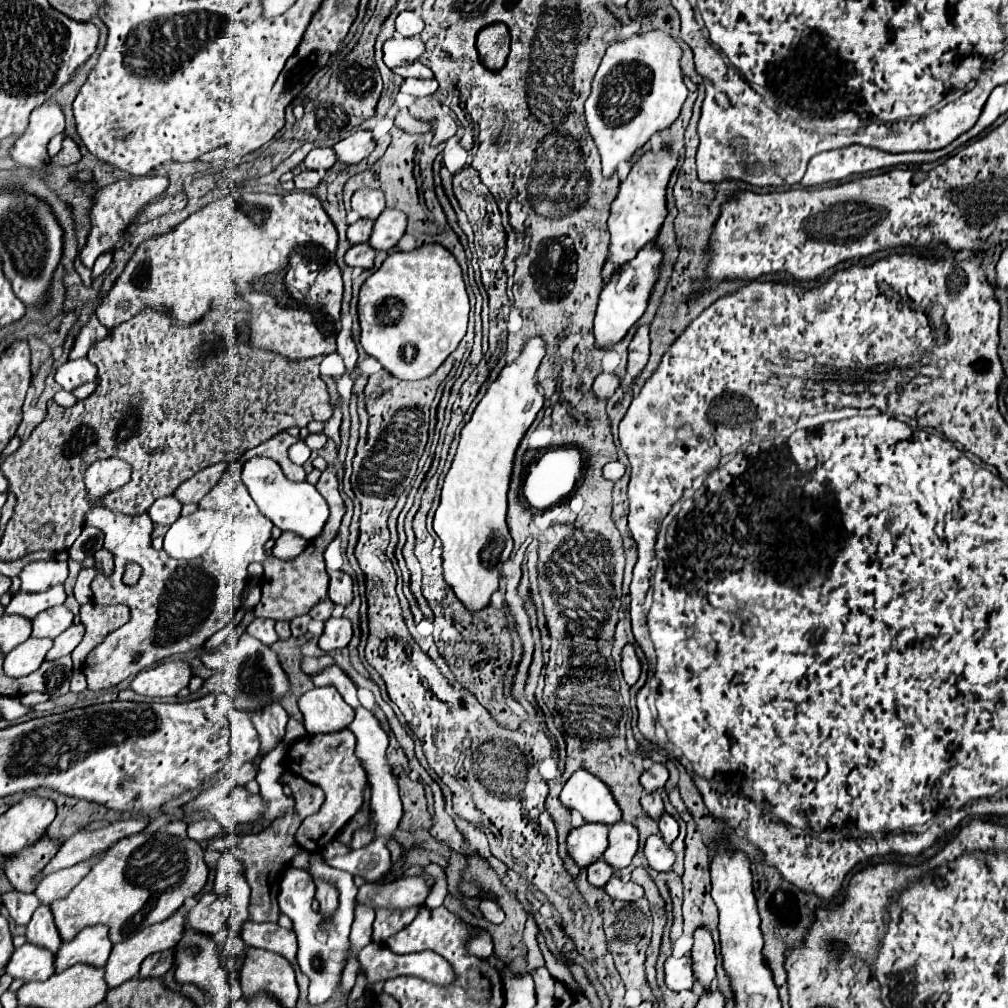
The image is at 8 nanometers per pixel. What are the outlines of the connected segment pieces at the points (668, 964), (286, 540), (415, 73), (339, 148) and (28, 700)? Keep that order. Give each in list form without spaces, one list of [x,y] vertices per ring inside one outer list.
[[[668,958],[664,962],[664,982],[672,992],[682,992],[690,990],[694,986],[694,974],[692,974],[692,964],[690,958]]]
[[[282,532],[282,536],[276,540],[272,554],[278,558],[296,558],[304,548],[306,548],[306,540],[300,534],[294,532]]]
[[[414,62],[414,64],[406,64],[400,68],[394,68],[394,74],[402,76],[402,78],[432,78],[432,70],[428,66],[424,66],[422,62]]]
[[[360,130],[360,132],[340,140],[334,146],[334,152],[336,152],[338,160],[344,164],[360,164],[374,152],[374,148],[376,148],[376,142],[372,138],[372,132]]]
[[[32,692],[20,697],[20,702],[27,707],[33,707],[36,704],[50,700],[50,696],[44,693]]]

